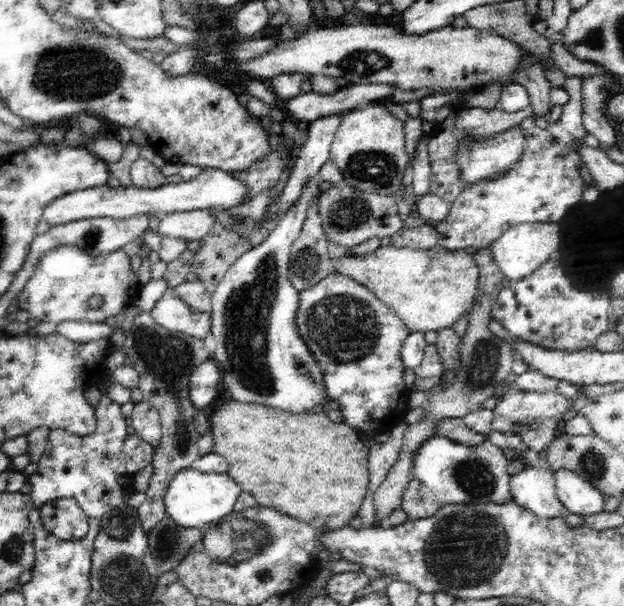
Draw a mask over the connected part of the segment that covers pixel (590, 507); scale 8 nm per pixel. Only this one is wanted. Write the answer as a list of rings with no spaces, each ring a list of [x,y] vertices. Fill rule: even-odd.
[[[567,469],[556,470],[554,485],[557,498],[569,513],[585,516],[604,511],[606,495],[579,474]]]

